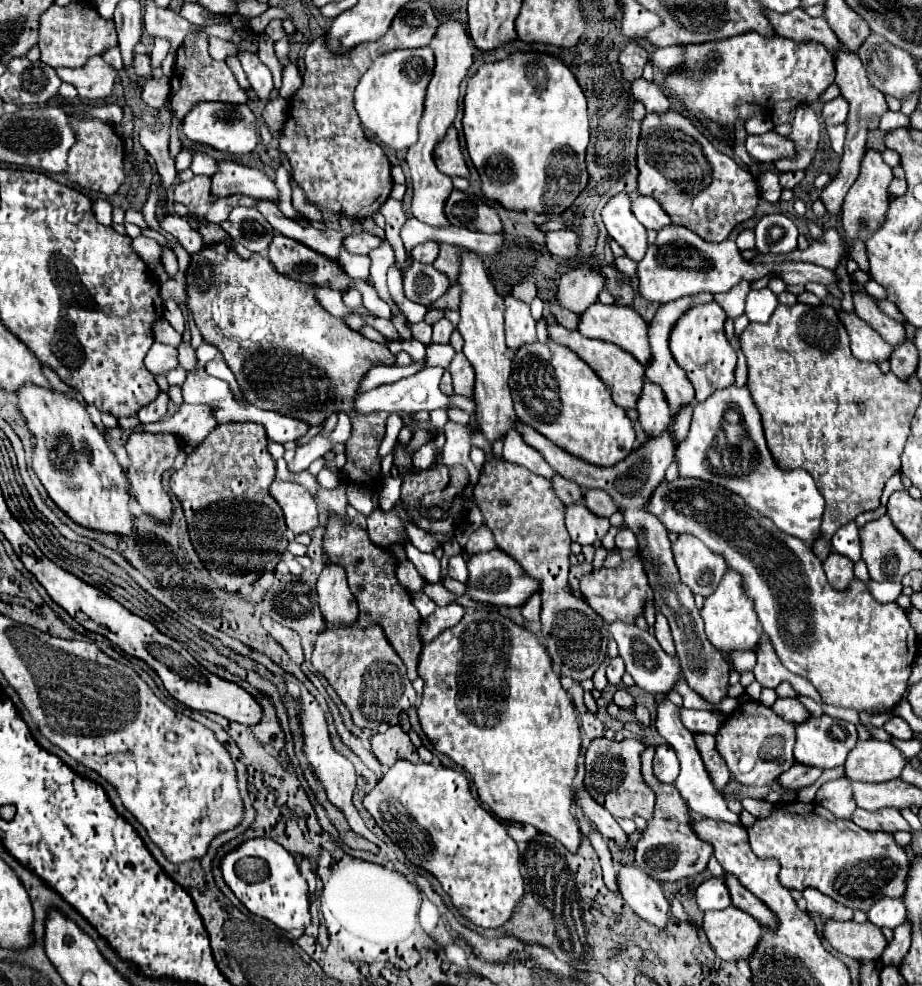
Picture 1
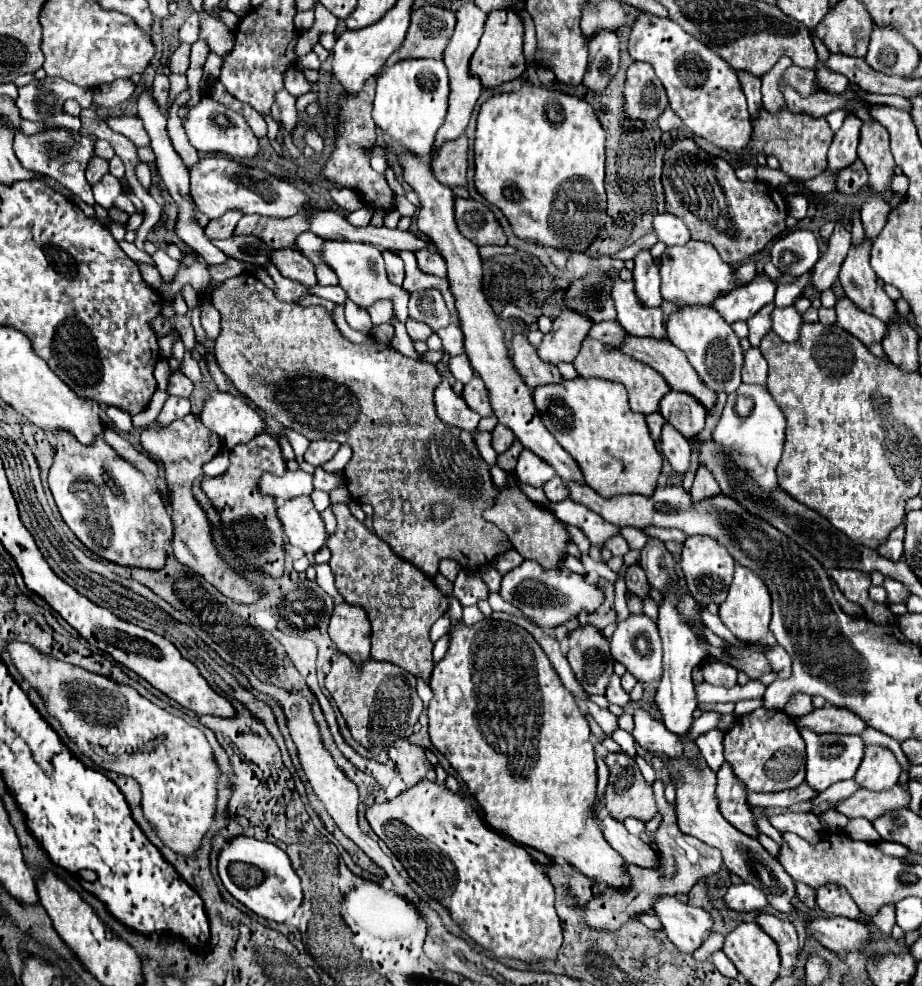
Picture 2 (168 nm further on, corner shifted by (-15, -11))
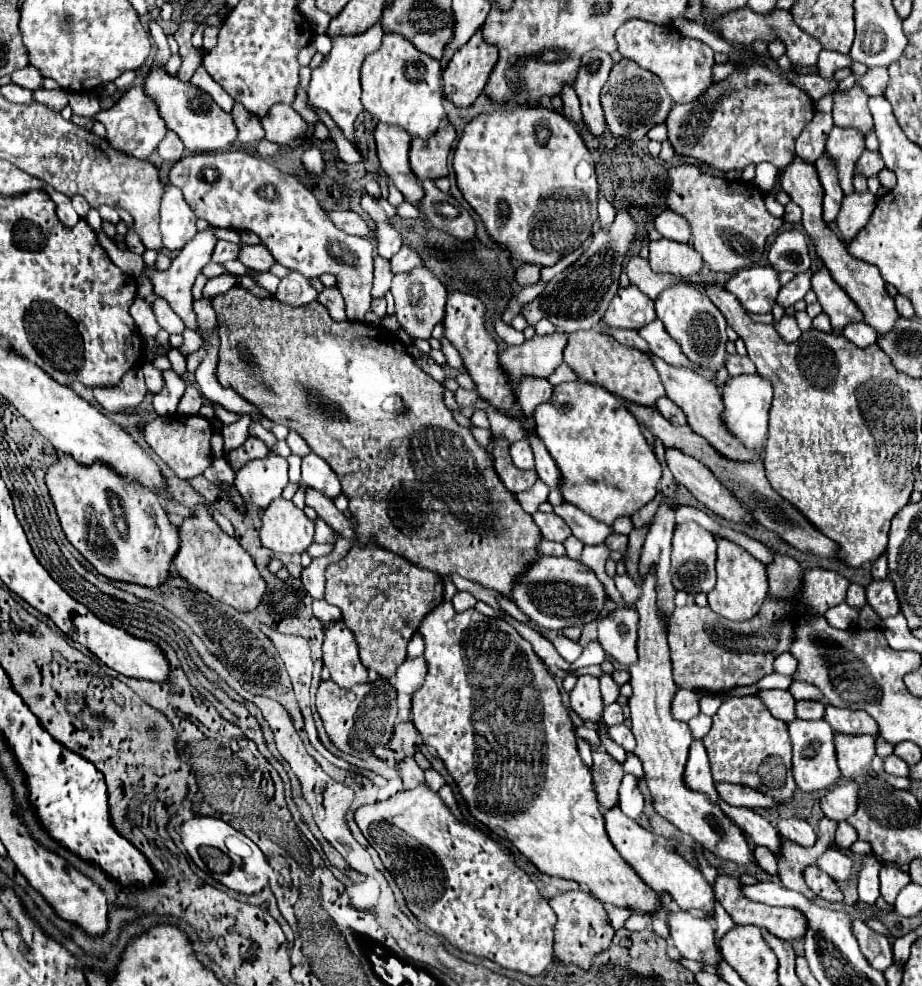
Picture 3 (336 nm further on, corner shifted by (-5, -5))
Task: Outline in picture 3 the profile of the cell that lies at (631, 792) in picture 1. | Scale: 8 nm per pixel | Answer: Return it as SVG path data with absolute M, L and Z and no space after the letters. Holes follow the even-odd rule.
M592 751L592 757L594 757L592 777L598 803L602 809L612 809L618 803L618 787L624 777L624 769L604 751Z

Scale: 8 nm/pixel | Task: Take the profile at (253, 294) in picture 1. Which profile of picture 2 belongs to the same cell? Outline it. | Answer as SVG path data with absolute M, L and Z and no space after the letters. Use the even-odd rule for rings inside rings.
M242 273L238 277L226 279L220 287L216 287L212 291L212 305L220 311L222 315L222 327L220 327L220 335L214 343L214 357L218 367L224 371L224 375L228 375L232 379L232 383L236 385L236 389L248 397L260 411L264 411L268 417L272 417L274 421L278 421L284 427L290 427L298 433L302 433L304 437L308 437L310 441L318 441L318 439L330 439L336 443L350 443L354 455L352 461L346 465L346 487L350 491L350 495L360 501L360 503L370 503L374 507L374 531L378 537L382 537L384 541L388 541L388 545L392 545L394 553L400 553L400 557L404 557L406 561L412 561L412 565L416 565L420 571L428 573L428 577L434 577L438 573L438 563L444 557L454 559L456 563L460 563L460 567L464 569L478 569L484 563L490 563L494 557L498 557L502 553L502 549L498 547L500 541L506 541L506 547L510 549L510 541L504 537L504 533L500 529L496 529L496 525L488 523L482 513L486 509L490 509L494 505L494 497L496 497L496 487L490 479L488 473L488 465L486 461L480 457L476 443L472 439L472 433L462 431L462 429L454 429L446 423L442 423L436 415L434 409L434 389L440 383L440 375L436 371L434 365L418 361L418 359L410 359L406 355L402 355L400 351L396 351L392 345L384 345L378 341L366 341L362 345L354 345L352 341L348 341L340 329L336 327L336 323L332 321L332 317L326 313L324 307L320 305L312 305L312 307L300 307L296 303L282 303L276 299L274 291L270 287L266 287L262 281L260 285L252 285L252 277L248 273ZM404 501L410 503L410 511L404 511ZM444 503L446 509L434 509L436 505Z

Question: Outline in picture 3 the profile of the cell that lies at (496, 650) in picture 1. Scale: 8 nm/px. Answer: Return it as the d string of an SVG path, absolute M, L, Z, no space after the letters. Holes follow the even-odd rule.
M448 601L426 615L418 633L424 639L428 673L422 685L412 693L412 723L424 743L434 747L444 761L472 817L500 839L510 841L540 873L584 883L588 891L606 905L632 909L636 913L658 913L662 909L660 895L642 883L638 873L618 855L606 835L592 773L578 755L576 733L562 705L558 685L532 645L504 619L486 619L476 609L456 613ZM472 635L478 635L480 641L472 643ZM488 703L496 705L488 707Z

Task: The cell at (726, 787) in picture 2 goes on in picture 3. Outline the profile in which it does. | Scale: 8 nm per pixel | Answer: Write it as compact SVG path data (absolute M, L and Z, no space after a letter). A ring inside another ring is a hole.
M720 801L720 807L726 815L730 815L730 819L742 827L750 839L756 843L756 845L762 845L762 847L768 847L776 857L780 855L780 847L782 847L782 835L778 833L776 827L770 825L768 819L760 817L758 813L754 813L752 809L746 809L746 807L730 807L726 805L724 801Z

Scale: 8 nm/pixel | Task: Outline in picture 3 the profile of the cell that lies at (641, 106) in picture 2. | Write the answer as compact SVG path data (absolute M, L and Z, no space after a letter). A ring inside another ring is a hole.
M622 59L612 67L610 77L602 87L600 101L610 135L616 139L630 139L630 141L642 139L652 127L664 123L672 109L672 99L662 87L660 79L628 59Z

